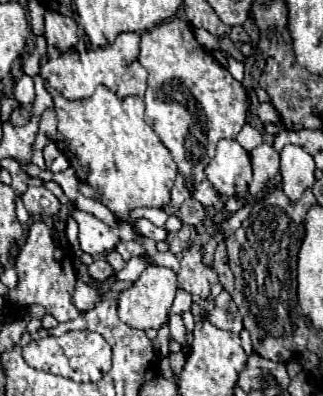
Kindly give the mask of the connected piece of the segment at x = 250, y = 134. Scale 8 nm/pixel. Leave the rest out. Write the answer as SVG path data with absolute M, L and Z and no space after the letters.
M246 124L242 130L240 130L240 134L238 134L238 138L236 138L238 142L240 142L240 146L244 148L244 150L254 150L256 146L260 146L264 140L262 140L262 132L258 130L258 128L254 128L254 126L250 126L250 124Z

